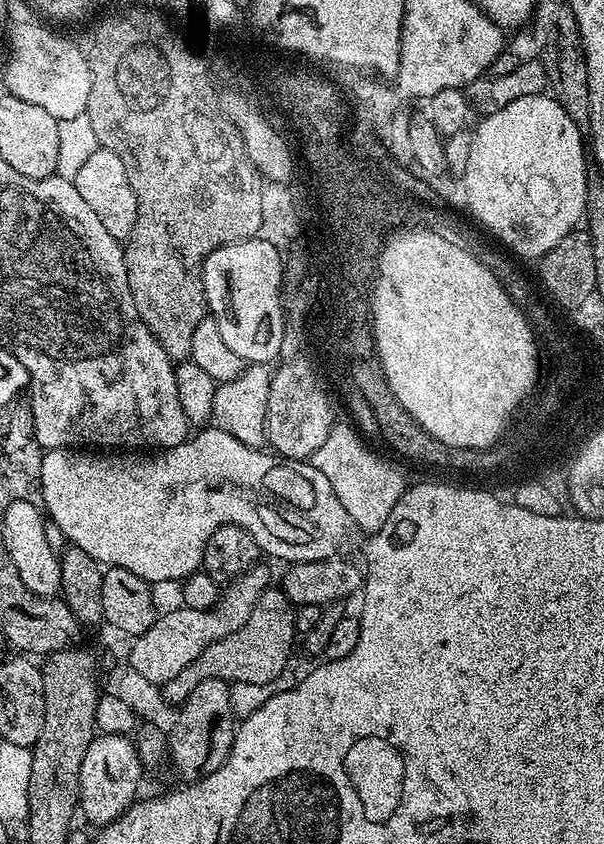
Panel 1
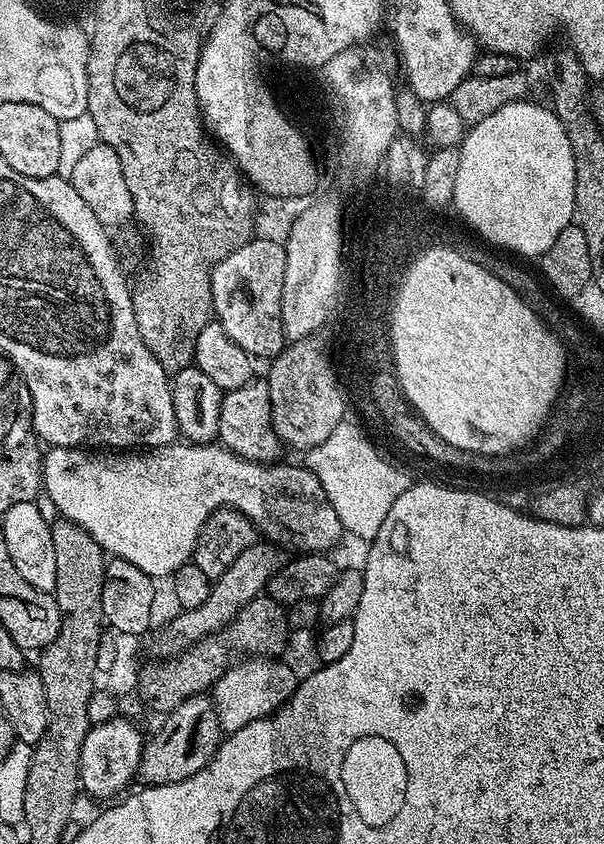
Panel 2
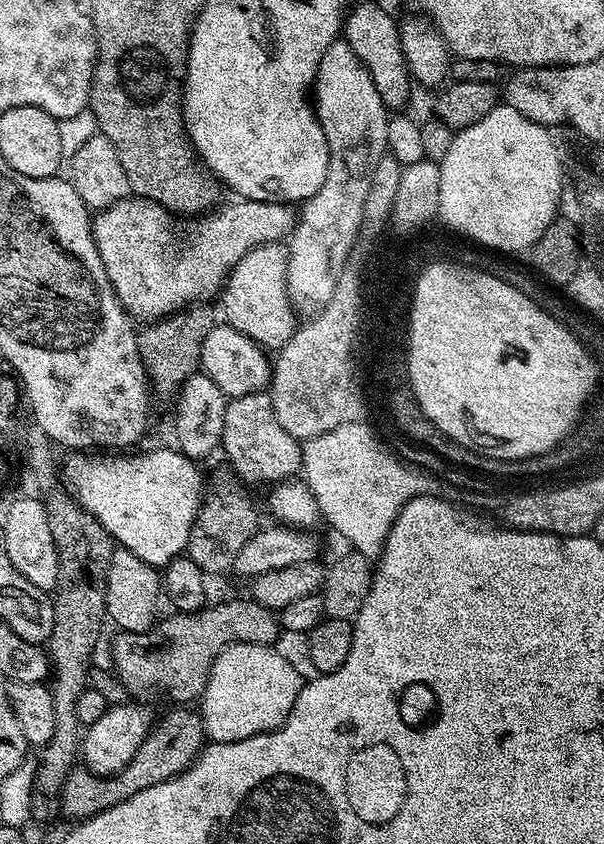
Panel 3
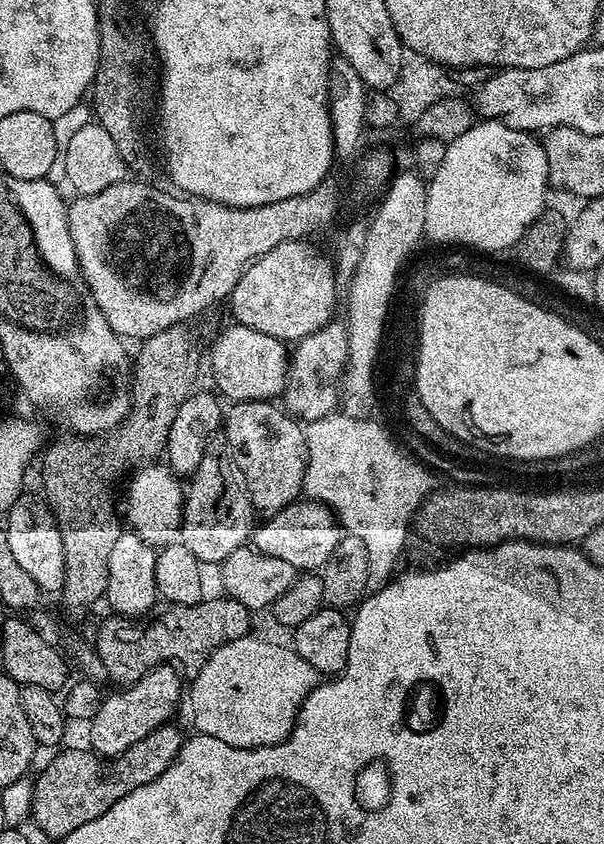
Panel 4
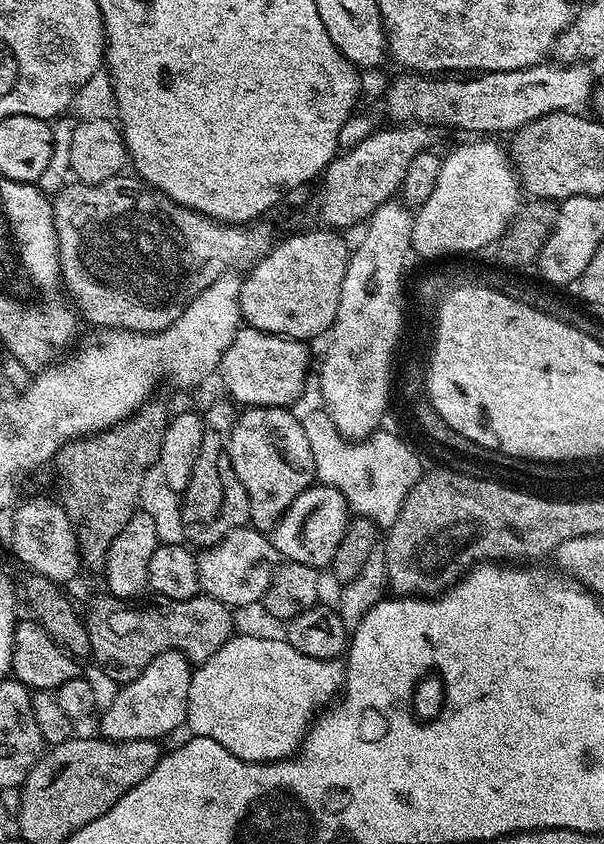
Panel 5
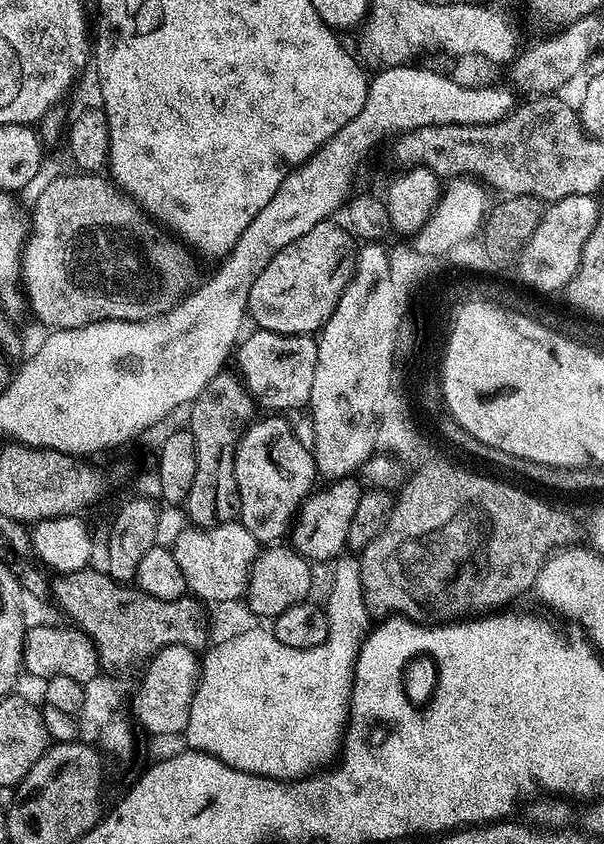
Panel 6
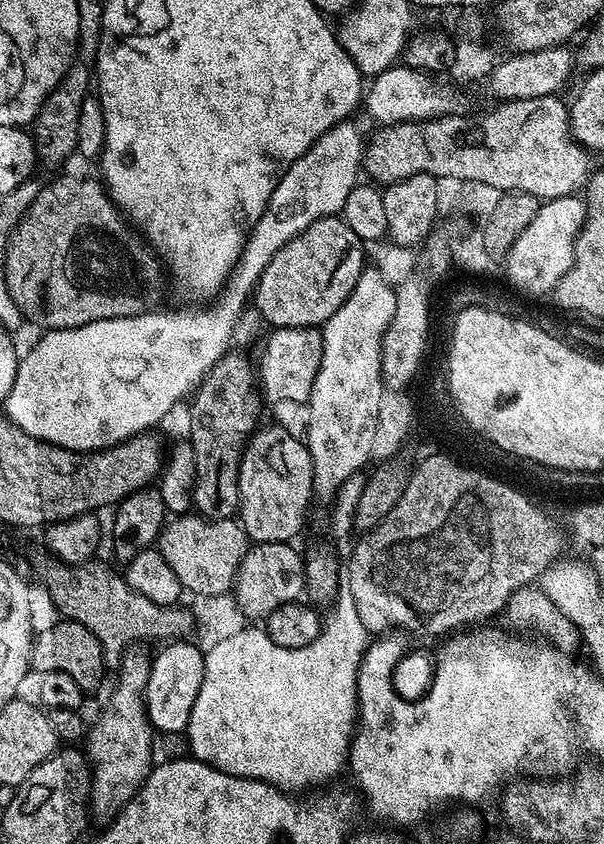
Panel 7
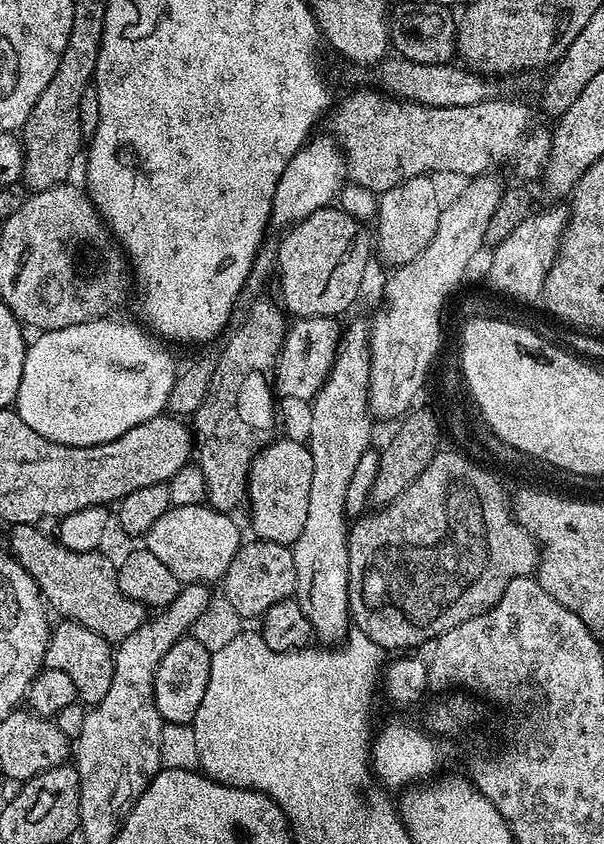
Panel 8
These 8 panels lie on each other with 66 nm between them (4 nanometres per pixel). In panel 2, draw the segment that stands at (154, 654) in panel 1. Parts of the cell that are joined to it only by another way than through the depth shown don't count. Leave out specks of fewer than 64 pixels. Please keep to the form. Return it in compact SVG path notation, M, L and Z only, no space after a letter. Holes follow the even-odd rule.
M257 542L242 550L242 554L238 554L238 558L234 558L234 562L226 566L223 574L212 581L210 598L206 598L202 606L177 611L177 616L153 638L152 644L160 655L157 657L175 658L199 640L220 632L255 596L261 595L267 589L268 581L285 563L285 553L271 542Z

